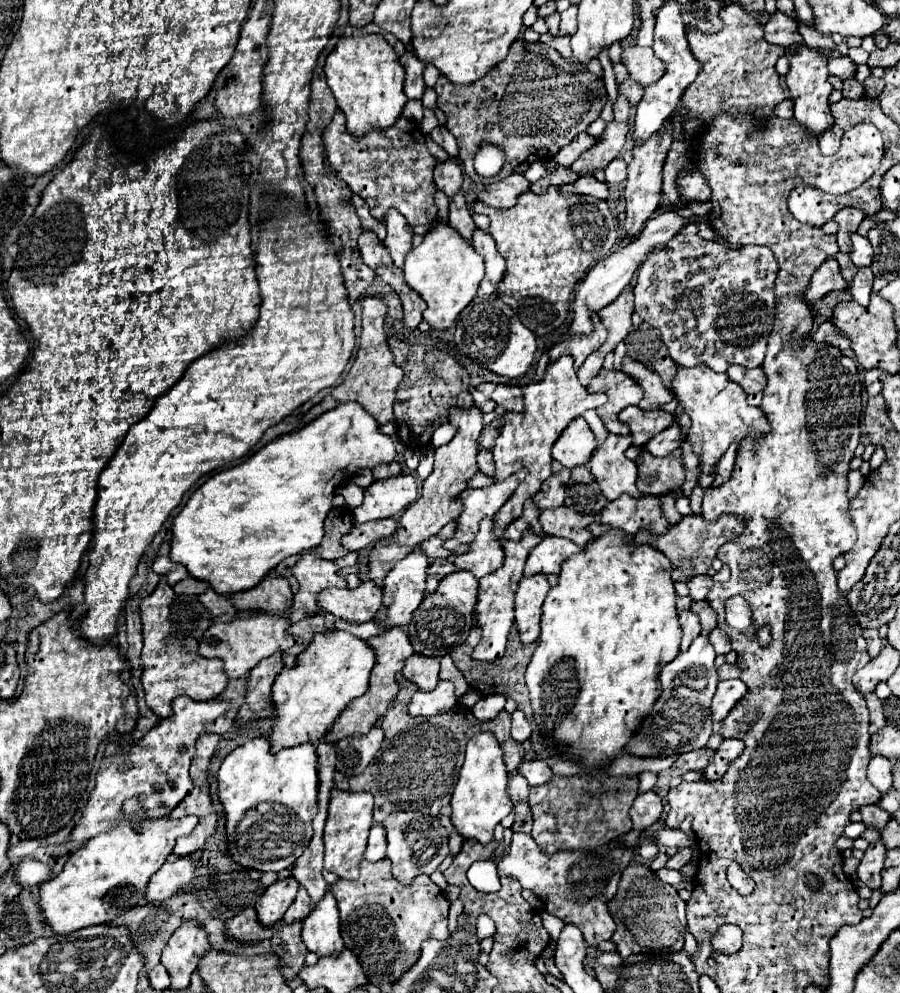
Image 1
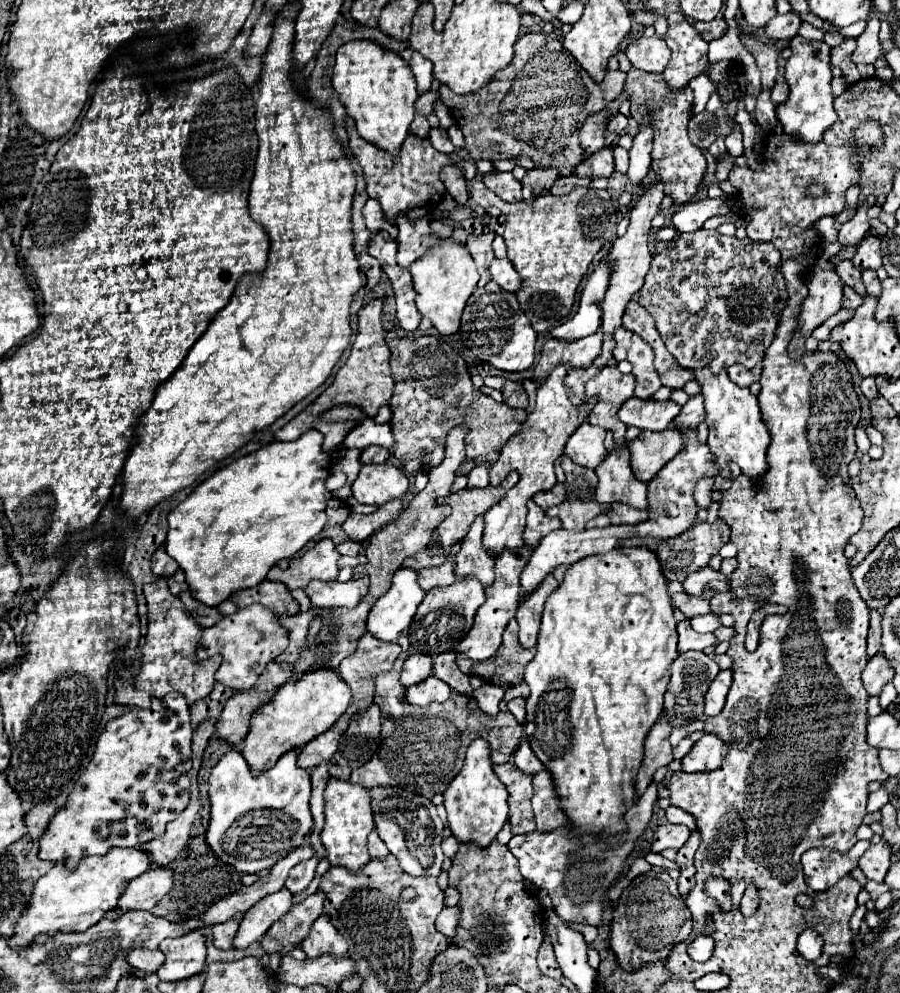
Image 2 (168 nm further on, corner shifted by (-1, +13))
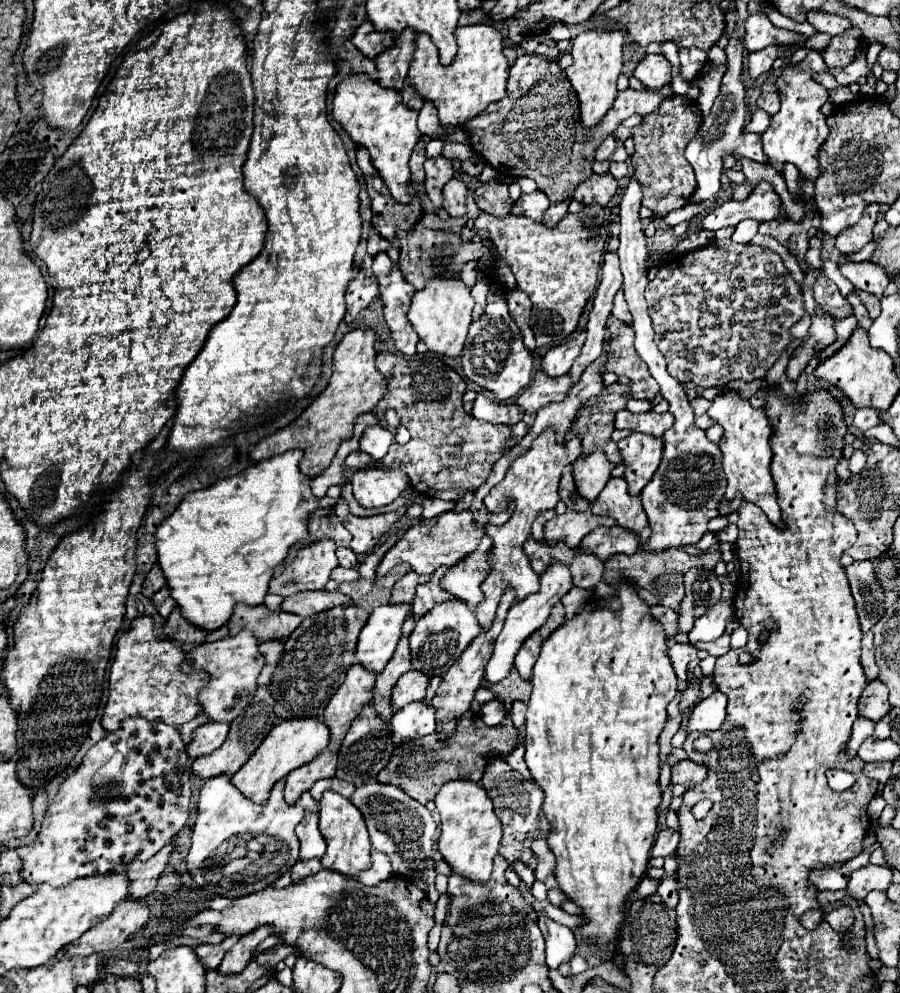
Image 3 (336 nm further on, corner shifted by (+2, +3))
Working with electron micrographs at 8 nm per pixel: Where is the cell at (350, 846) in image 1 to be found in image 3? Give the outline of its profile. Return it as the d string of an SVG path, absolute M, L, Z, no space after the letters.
M335 791L323 793L319 801L319 829L327 841L327 851L321 859L321 865L325 869L353 877L371 867L371 843L369 843L363 815L359 813L359 809L355 809L355 805L351 805L347 797Z

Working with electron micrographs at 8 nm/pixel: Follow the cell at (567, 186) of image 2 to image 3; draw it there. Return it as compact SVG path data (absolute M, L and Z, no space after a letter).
M569 199L559 201L559 203L551 203L545 217L543 217L543 223L545 225L557 225L557 221L561 221L567 215L567 207L569 207Z

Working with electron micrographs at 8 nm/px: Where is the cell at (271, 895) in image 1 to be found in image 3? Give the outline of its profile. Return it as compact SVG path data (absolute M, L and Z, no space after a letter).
M263 925L259 929L253 929L251 933L247 933L245 937L241 937L223 957L221 965L219 965L219 973L241 973L245 969L245 965L251 961L253 951L257 949L257 945L271 935L271 925Z

